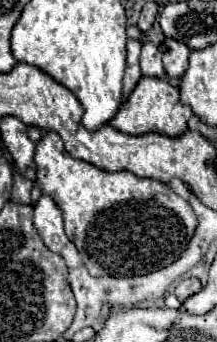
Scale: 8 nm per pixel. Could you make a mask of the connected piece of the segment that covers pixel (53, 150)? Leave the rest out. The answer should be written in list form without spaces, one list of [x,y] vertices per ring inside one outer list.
[[[47,132],[37,142],[35,164],[37,186],[43,194],[51,196],[55,204],[61,208],[65,220],[65,234],[77,246],[83,264],[87,266],[91,276],[139,276],[155,272],[175,262],[195,232],[197,218],[193,214],[193,208],[167,184],[153,178],[139,178],[127,170],[107,172],[89,162],[71,158],[65,152],[63,140],[57,132]]]

